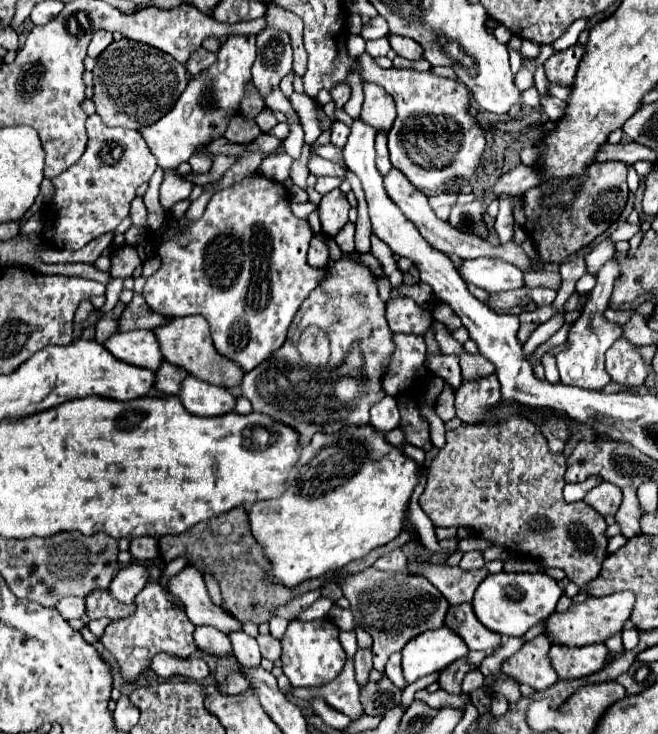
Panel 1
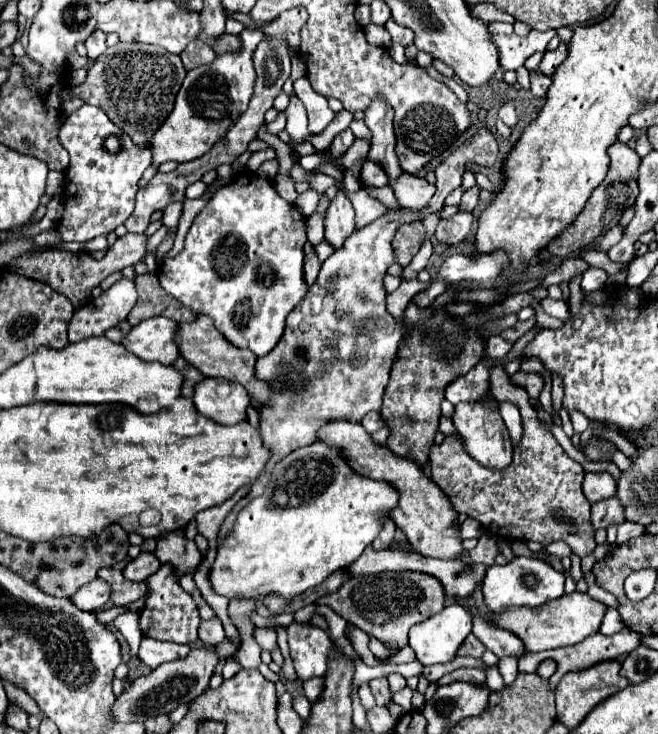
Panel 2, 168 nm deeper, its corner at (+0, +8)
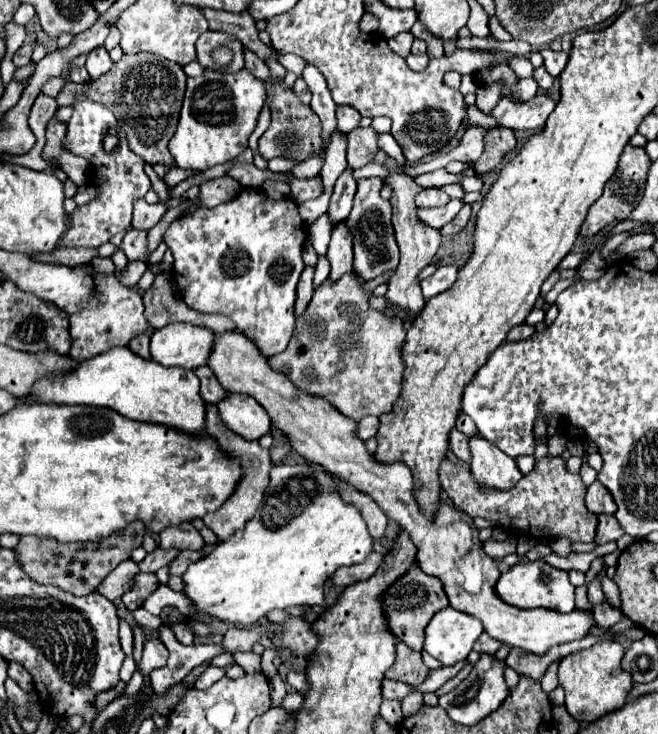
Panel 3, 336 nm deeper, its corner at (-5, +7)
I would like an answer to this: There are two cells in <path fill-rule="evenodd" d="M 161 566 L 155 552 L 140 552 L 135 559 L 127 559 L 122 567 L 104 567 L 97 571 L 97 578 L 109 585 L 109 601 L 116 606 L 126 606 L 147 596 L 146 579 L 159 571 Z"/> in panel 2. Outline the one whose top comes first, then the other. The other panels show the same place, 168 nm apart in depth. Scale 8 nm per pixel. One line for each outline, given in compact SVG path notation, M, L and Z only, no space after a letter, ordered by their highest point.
M140 552L135 559L127 559L121 567L122 576L127 581L139 582L146 581L150 575L159 571L161 566L155 552Z
M104 567L97 571L97 578L109 585L111 597L109 601L116 606L126 606L147 596L147 585L144 581L127 581L122 576L121 567Z

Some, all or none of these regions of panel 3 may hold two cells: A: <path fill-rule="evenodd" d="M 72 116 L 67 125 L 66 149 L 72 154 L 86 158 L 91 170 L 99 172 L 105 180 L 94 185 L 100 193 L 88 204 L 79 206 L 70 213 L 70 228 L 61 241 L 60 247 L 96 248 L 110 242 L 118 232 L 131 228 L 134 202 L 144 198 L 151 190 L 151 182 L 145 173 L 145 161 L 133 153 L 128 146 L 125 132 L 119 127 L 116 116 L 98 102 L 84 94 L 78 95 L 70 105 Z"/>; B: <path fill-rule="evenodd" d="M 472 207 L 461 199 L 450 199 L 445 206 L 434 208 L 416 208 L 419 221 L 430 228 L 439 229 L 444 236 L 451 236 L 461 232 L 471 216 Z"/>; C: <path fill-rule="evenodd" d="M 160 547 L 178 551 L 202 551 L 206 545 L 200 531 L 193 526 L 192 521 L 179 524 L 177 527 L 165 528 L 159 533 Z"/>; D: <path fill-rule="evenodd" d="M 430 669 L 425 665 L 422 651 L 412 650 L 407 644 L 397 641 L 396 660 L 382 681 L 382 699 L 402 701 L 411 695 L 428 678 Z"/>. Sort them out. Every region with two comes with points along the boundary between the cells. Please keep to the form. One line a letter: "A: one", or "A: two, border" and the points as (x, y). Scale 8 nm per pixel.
A: one
B: two, border (464, 203), (456, 214), (439, 229)
C: one
D: two, border (386, 679), (400, 680), (414, 686)

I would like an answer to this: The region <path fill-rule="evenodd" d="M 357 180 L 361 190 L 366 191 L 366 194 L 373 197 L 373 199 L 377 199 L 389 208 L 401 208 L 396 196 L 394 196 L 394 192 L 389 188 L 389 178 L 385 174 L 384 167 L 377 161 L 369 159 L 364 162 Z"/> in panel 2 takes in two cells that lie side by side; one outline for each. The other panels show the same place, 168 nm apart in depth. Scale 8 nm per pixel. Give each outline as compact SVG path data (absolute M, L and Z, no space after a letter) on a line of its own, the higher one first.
M369 159L362 165L360 180L367 186L382 187L389 185L388 175L385 174L384 167L380 163Z
M358 177L357 180L361 186L361 190L366 191L366 194L373 197L373 199L377 199L377 201L383 203L384 206L389 208L401 208L400 203L398 203L398 200L396 199L396 196L394 196L394 192L391 191L391 188L389 188L389 185L382 187L367 186L364 182L361 182L360 177Z

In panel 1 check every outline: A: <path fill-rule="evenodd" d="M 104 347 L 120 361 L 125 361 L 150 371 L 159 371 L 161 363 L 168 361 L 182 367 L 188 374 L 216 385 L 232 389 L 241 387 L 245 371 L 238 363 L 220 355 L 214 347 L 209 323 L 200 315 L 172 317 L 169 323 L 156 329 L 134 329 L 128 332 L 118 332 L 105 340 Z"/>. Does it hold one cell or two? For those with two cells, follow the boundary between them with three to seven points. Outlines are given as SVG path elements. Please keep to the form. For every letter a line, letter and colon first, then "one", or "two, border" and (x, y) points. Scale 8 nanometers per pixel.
A: two, border (153, 330), (159, 345), (165, 360)

